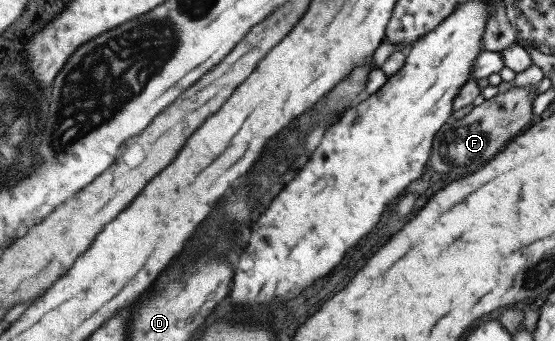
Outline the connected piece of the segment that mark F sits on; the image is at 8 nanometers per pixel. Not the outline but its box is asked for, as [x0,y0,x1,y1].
[430,85,536,180]

